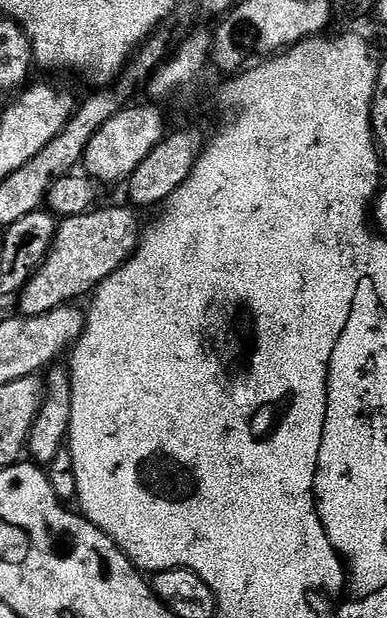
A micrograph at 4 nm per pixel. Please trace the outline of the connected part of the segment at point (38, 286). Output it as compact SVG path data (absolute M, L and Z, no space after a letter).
M130 205L96 208L88 214L69 216L56 225L55 239L47 258L39 270L17 295L18 313L24 318L53 312L53 308L74 303L75 298L86 299L117 268L131 259L139 246L141 225L136 211Z

